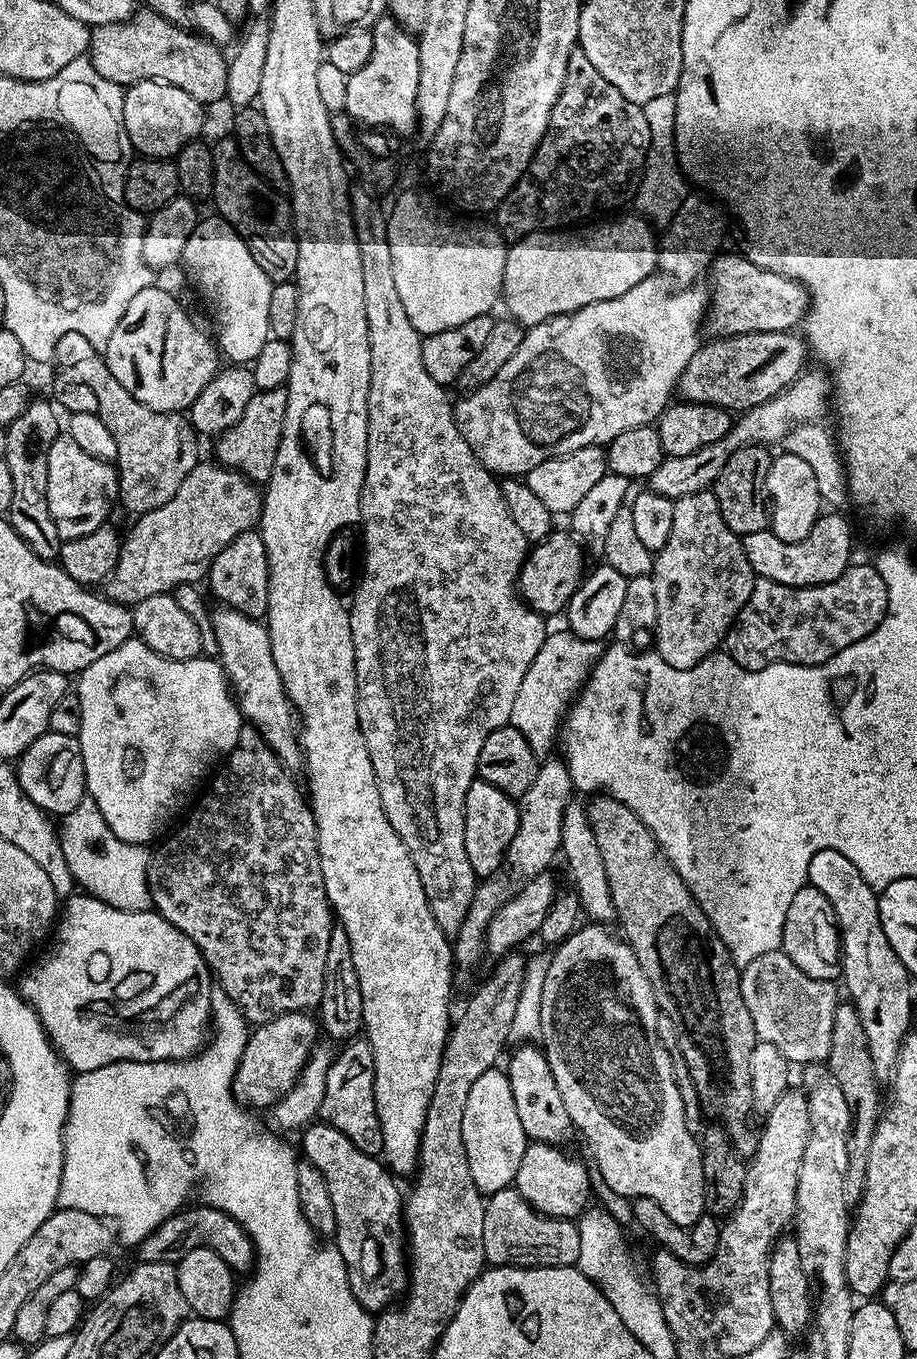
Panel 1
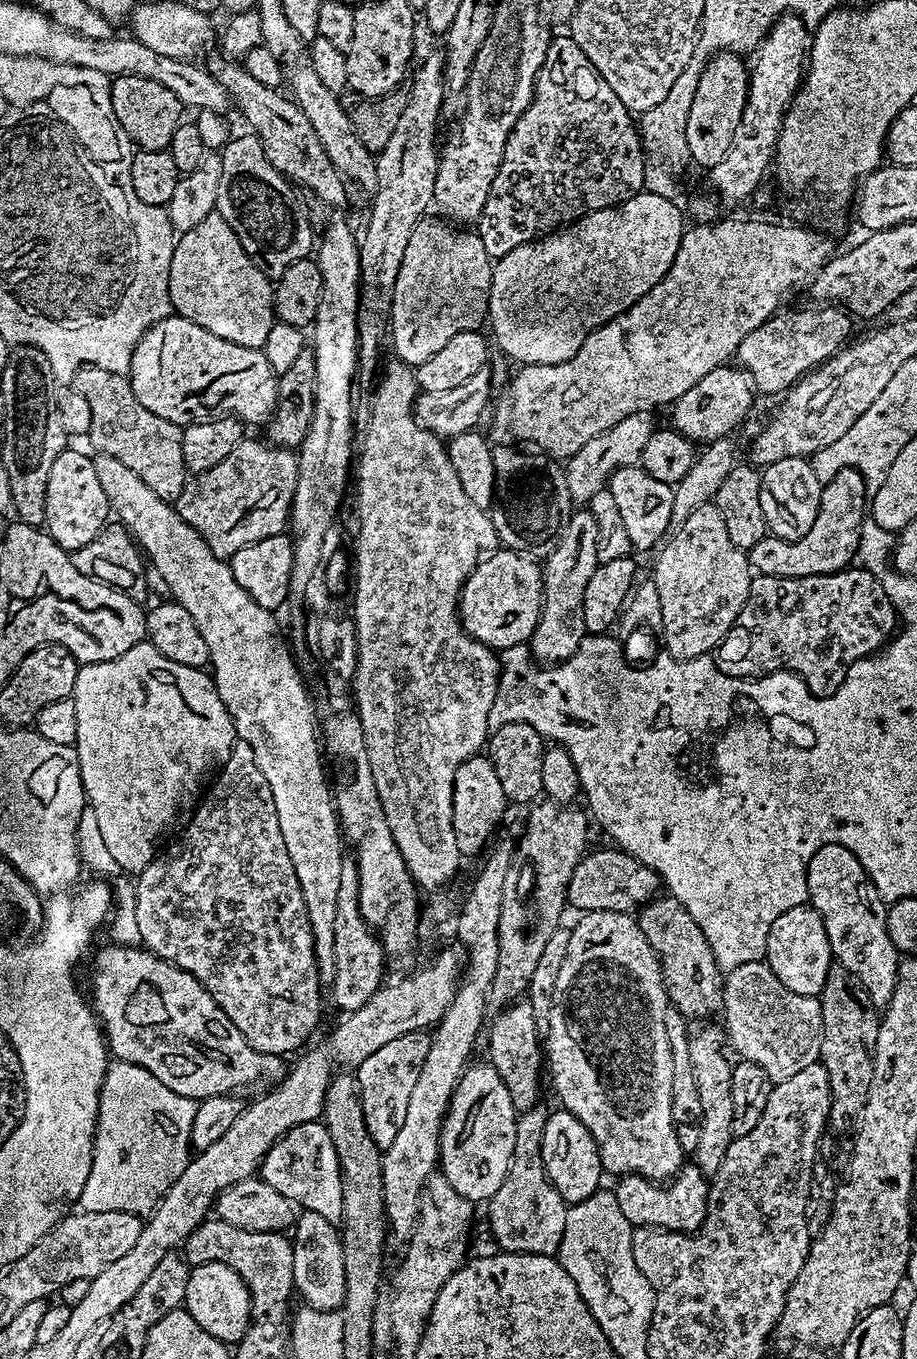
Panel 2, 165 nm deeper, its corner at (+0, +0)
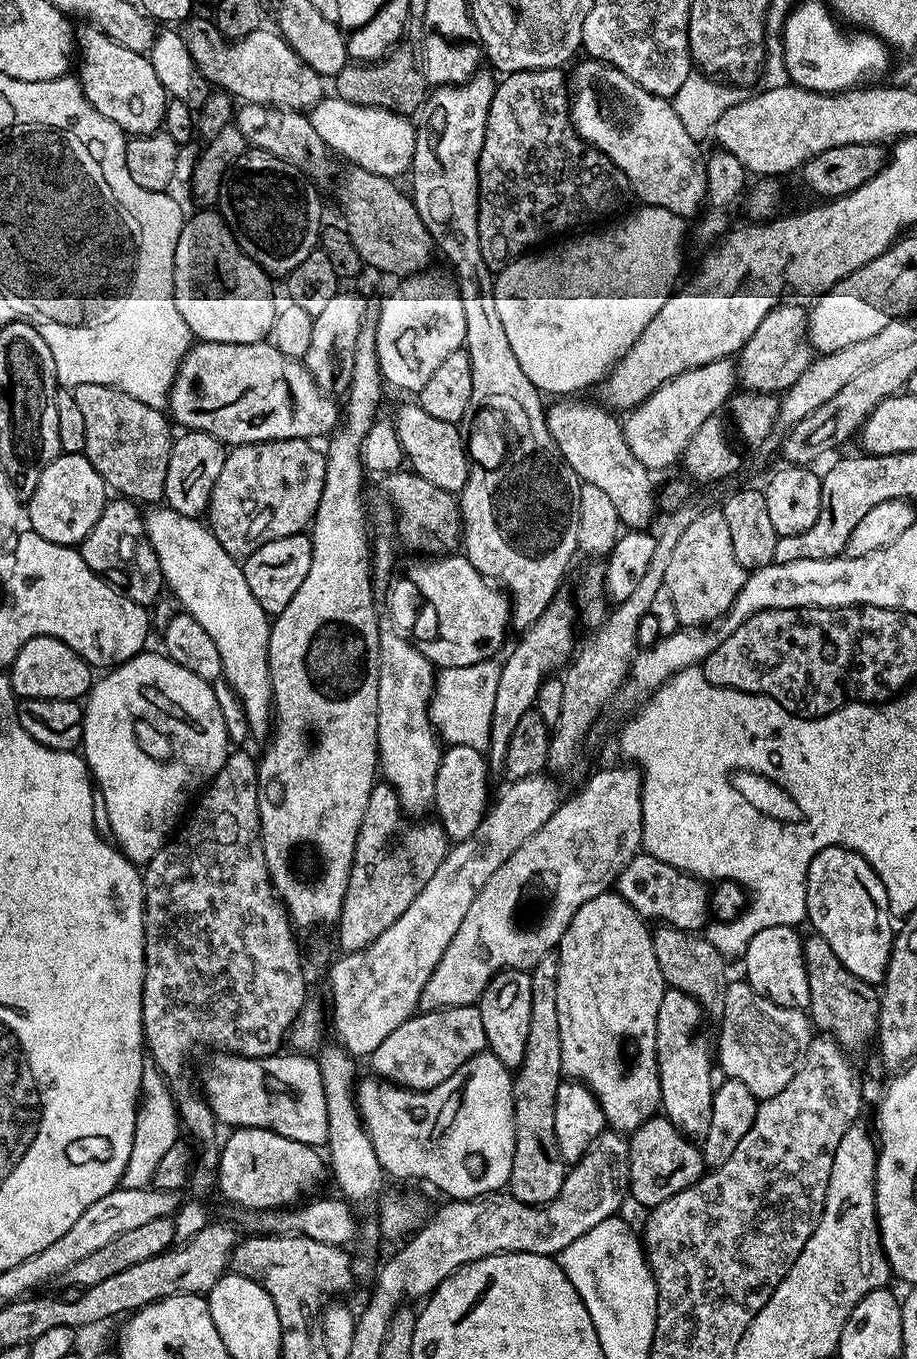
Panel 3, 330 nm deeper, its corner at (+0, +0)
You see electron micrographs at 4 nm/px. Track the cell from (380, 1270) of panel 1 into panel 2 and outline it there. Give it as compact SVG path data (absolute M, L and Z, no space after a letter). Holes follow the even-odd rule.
M311 1120L291 1128L264 1156L258 1176L303 1211L322 1214L326 1222L334 1225L341 1223L344 1179L340 1176L334 1142L330 1142L330 1134L320 1120Z

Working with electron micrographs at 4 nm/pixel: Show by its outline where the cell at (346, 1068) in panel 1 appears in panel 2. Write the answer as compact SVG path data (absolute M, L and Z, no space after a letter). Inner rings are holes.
M427 1031L402 1034L402 1038L394 1038L394 1042L386 1042L386 1046L374 1050L374 1054L366 1058L366 1062L355 1068L356 1089L362 1102L362 1118L366 1118L366 1130L370 1130L370 1138L377 1148L383 1150L391 1146L394 1137L402 1130L410 1093L418 1083L422 1066L426 1066L426 1056L430 1054L431 1045L432 1038Z

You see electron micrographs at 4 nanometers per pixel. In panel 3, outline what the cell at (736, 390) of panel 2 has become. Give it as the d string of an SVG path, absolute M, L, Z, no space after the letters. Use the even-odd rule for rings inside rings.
M777 304L758 330L750 334L750 338L740 347L734 360L734 371L739 387L745 392L771 392L782 394L812 365L814 349L808 341L808 314L805 305Z

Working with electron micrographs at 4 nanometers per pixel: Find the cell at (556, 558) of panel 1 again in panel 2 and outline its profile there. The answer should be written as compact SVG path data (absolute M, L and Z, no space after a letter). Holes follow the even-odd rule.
M500 548L476 564L464 584L460 592L461 624L473 638L501 652L510 646L531 641L543 601L544 574L541 565L523 552Z

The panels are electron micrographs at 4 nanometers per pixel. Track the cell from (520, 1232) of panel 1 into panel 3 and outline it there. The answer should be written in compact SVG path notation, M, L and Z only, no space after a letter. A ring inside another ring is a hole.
M559 951L542 954L530 970L532 977L532 1001L530 1002L530 1034L526 1037L524 1061L515 1069L512 1082L512 1113L514 1114L514 1162L510 1166L510 1178L506 1185L518 1202L527 1204L548 1204L562 1188L566 1175L566 1161L560 1157L554 1134L554 1098L562 1082L562 1038L558 1034L558 978Z

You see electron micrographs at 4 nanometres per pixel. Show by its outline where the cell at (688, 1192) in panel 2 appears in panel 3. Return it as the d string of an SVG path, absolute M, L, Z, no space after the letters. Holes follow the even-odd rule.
M662 1114L642 1122L627 1137L628 1142L628 1191L631 1199L645 1204L645 1209L658 1207L666 1198L674 1198L678 1190L686 1190L706 1171L701 1149L686 1139Z

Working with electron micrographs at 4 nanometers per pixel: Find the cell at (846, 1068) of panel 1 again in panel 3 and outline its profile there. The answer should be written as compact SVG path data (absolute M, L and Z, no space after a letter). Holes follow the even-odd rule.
M808 934L803 937L804 942L804 965L810 982L810 1002L807 1011L813 1027L821 1033L828 1035L840 1047L850 1054L857 1054L862 1051L866 1044L875 1039L879 1029L880 998L877 989L871 984L862 982L862 978L854 978L842 962L838 962L838 954L827 944L826 938L815 934Z

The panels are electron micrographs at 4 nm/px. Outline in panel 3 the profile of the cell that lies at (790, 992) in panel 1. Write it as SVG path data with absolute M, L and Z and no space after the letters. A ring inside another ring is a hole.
M743 978L733 979L728 985L726 990L726 1010L722 1019L719 1021L720 1024L720 1048L718 1044L718 1068L724 1071L723 1075L730 1080L737 1080L738 1082L744 1083L747 1089L750 1090L750 1094L754 1094L757 1101L769 1100L774 1098L774 1094L778 1094L782 1090L786 1090L786 1082L790 1082L790 1078L794 1078L794 1074L798 1074L798 1070L802 1066L804 1061L804 1055L806 1050L810 1046L814 1035L814 1027L812 1021L809 1019L809 1013L799 1008L787 1008L786 1006L778 1006L774 1002L770 1002L770 998L762 998L762 994L758 994L748 984L747 980Z

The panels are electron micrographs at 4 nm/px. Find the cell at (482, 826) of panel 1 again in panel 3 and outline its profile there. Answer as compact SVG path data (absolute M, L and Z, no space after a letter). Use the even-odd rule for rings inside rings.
M454 744L443 749L434 786L434 812L449 841L457 842L468 838L482 822L490 807L488 772L490 773L490 765L481 749L465 744Z

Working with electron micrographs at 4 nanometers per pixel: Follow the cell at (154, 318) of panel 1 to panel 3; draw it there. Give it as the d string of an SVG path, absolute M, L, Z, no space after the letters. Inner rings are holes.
M230 342L193 343L180 363L168 392L167 411L181 429L214 434L226 446L257 444L267 440L306 440L327 437L337 427L342 412L333 397L321 392L301 361L282 354L271 342L231 344Z

